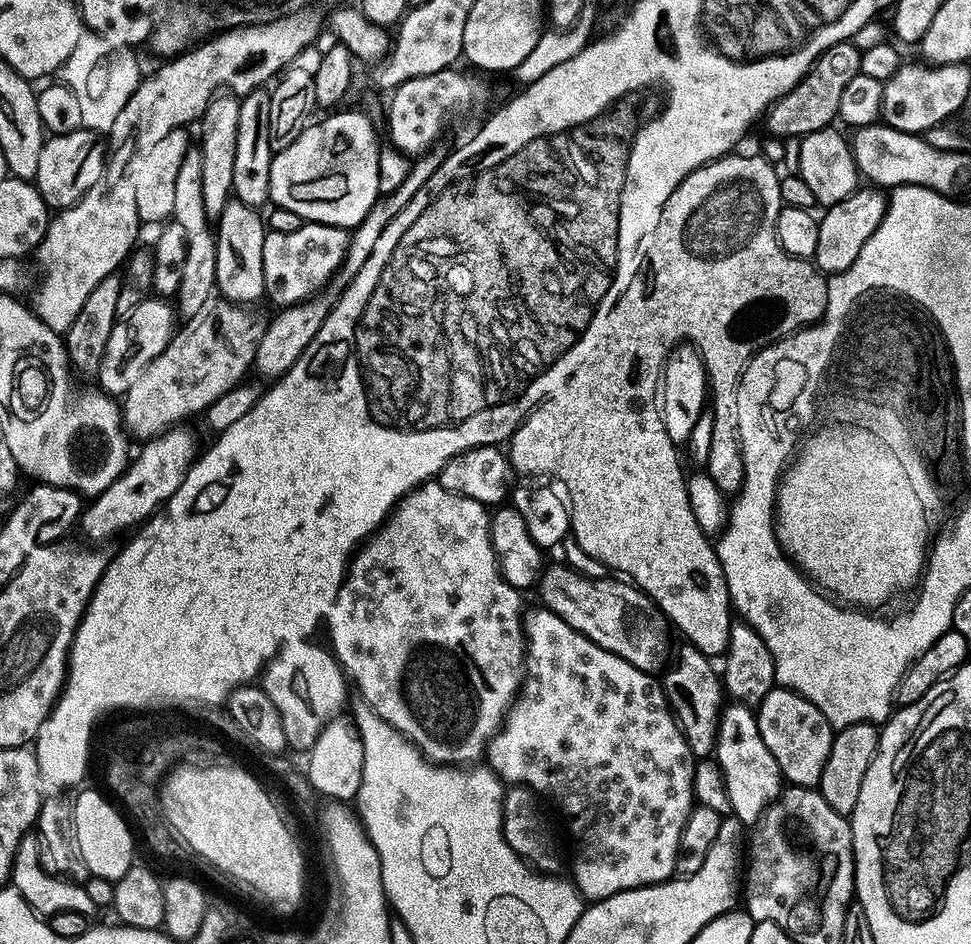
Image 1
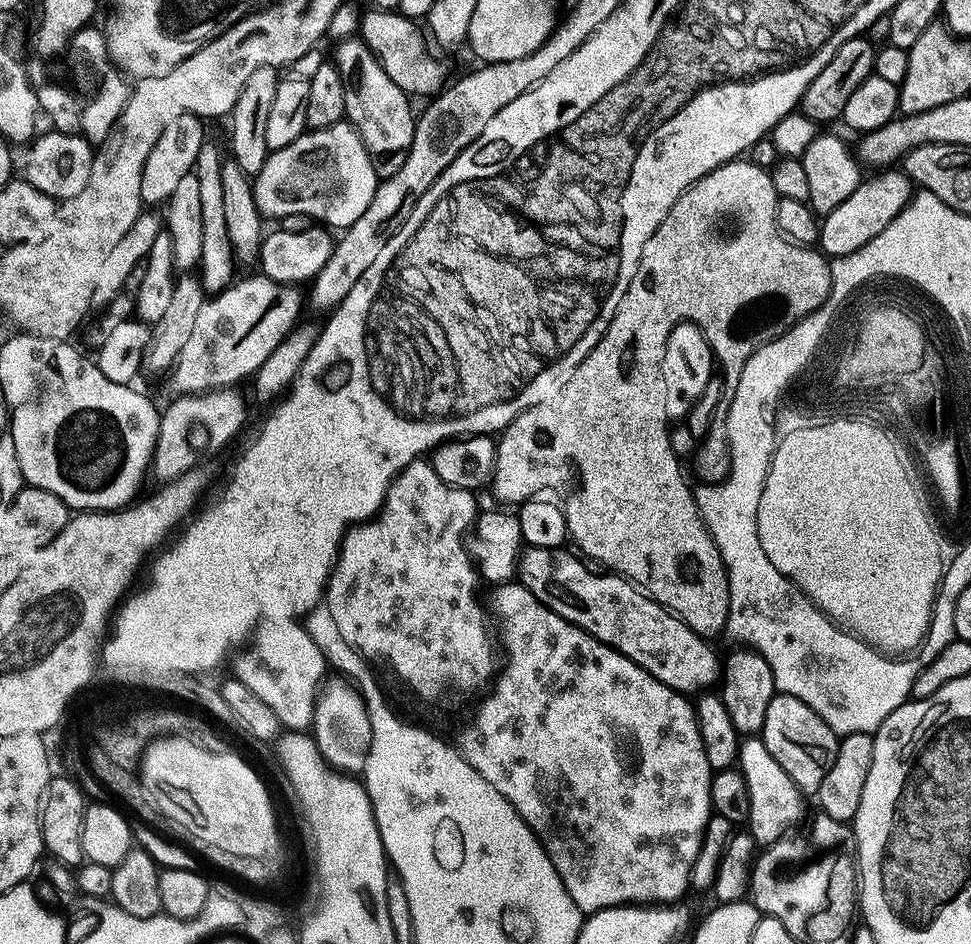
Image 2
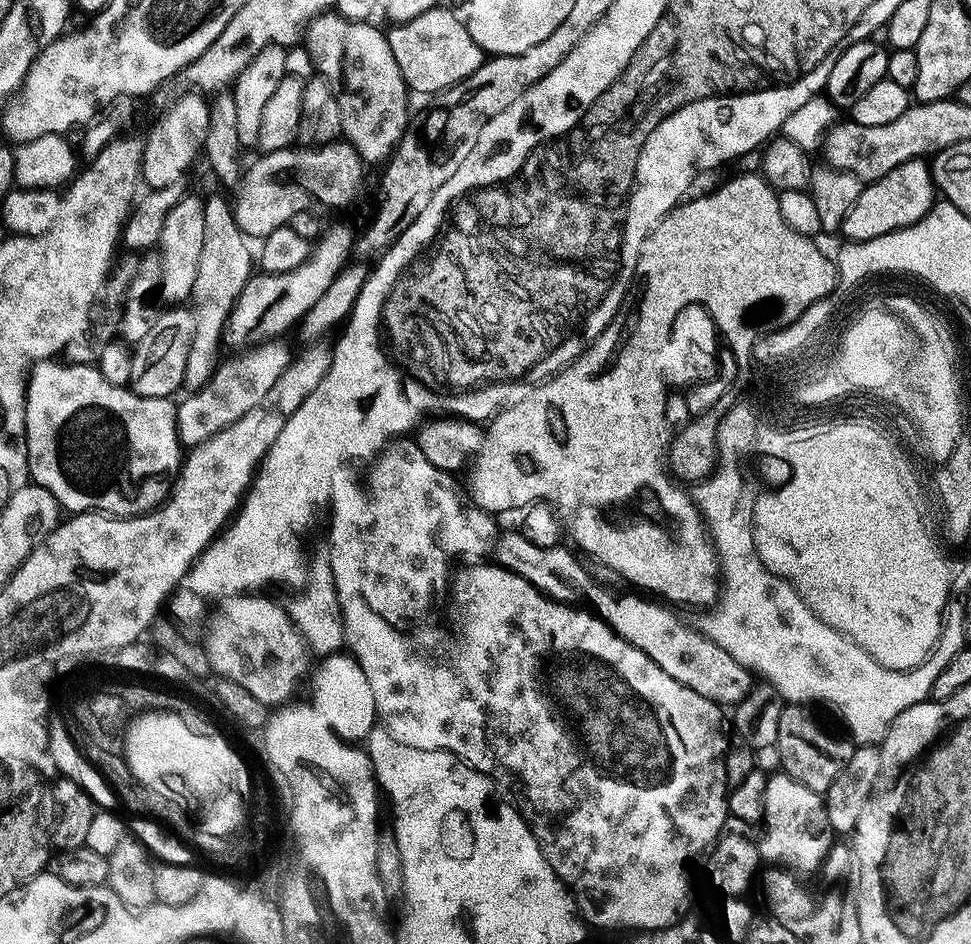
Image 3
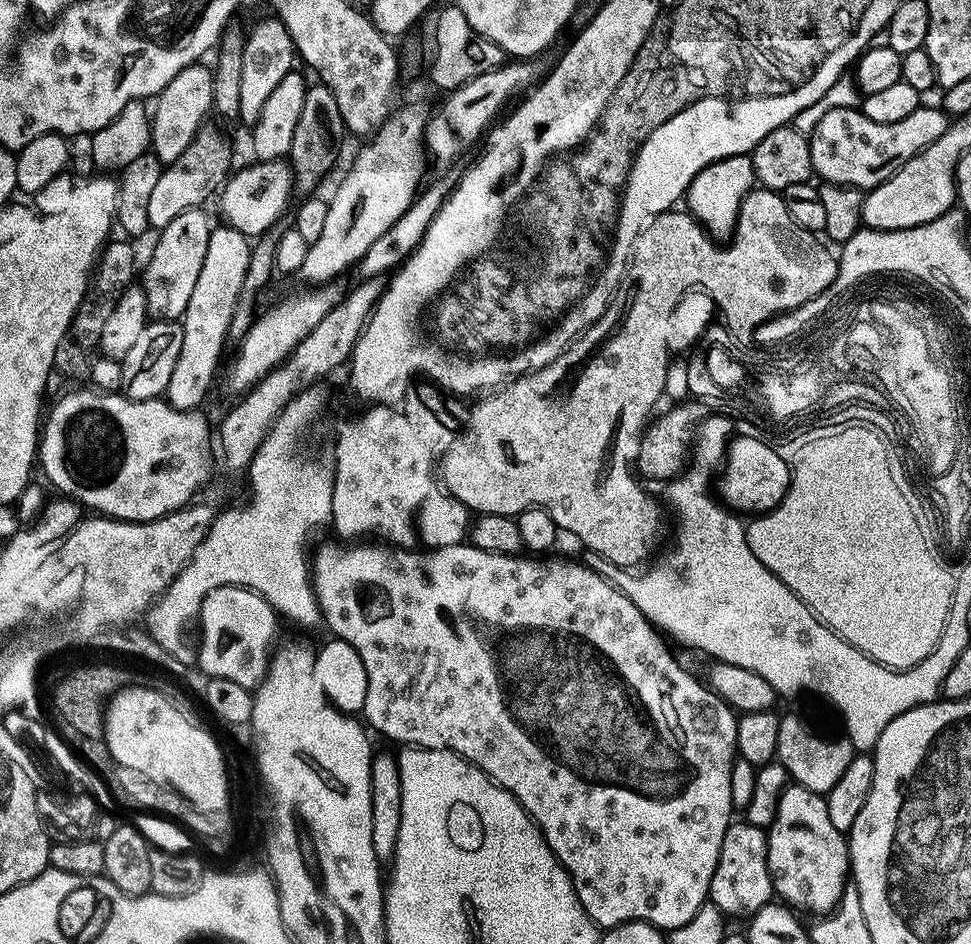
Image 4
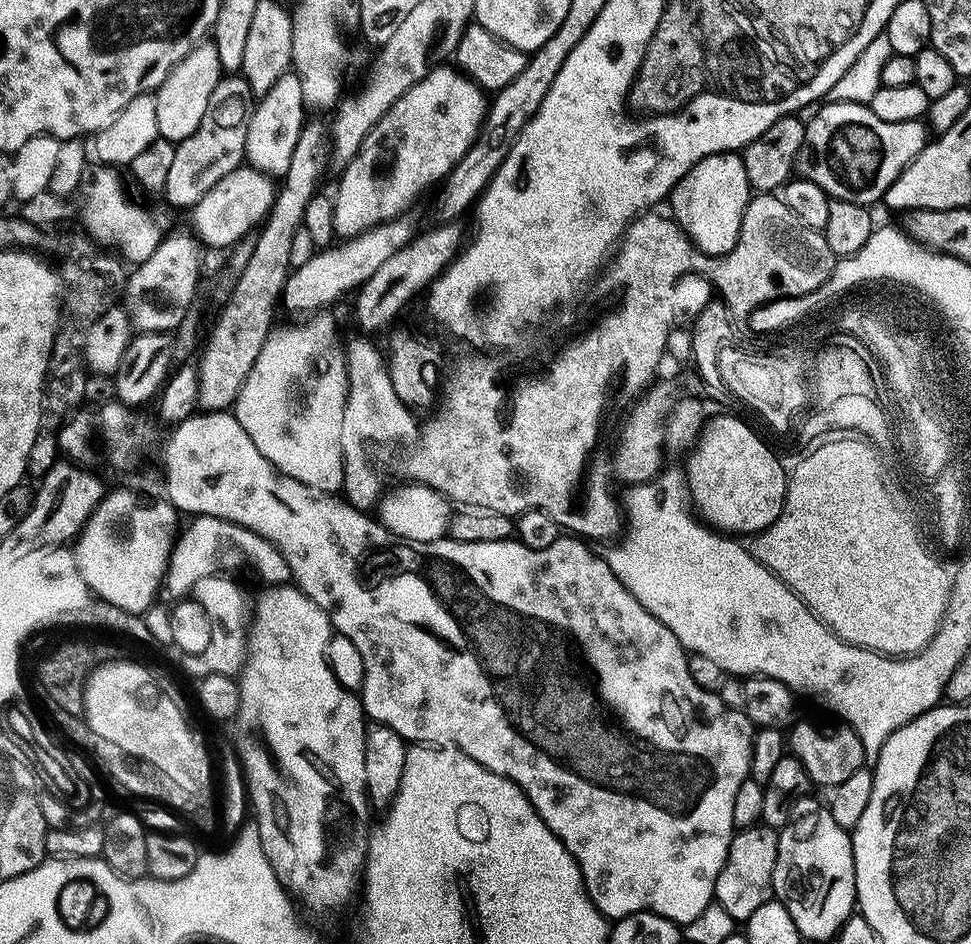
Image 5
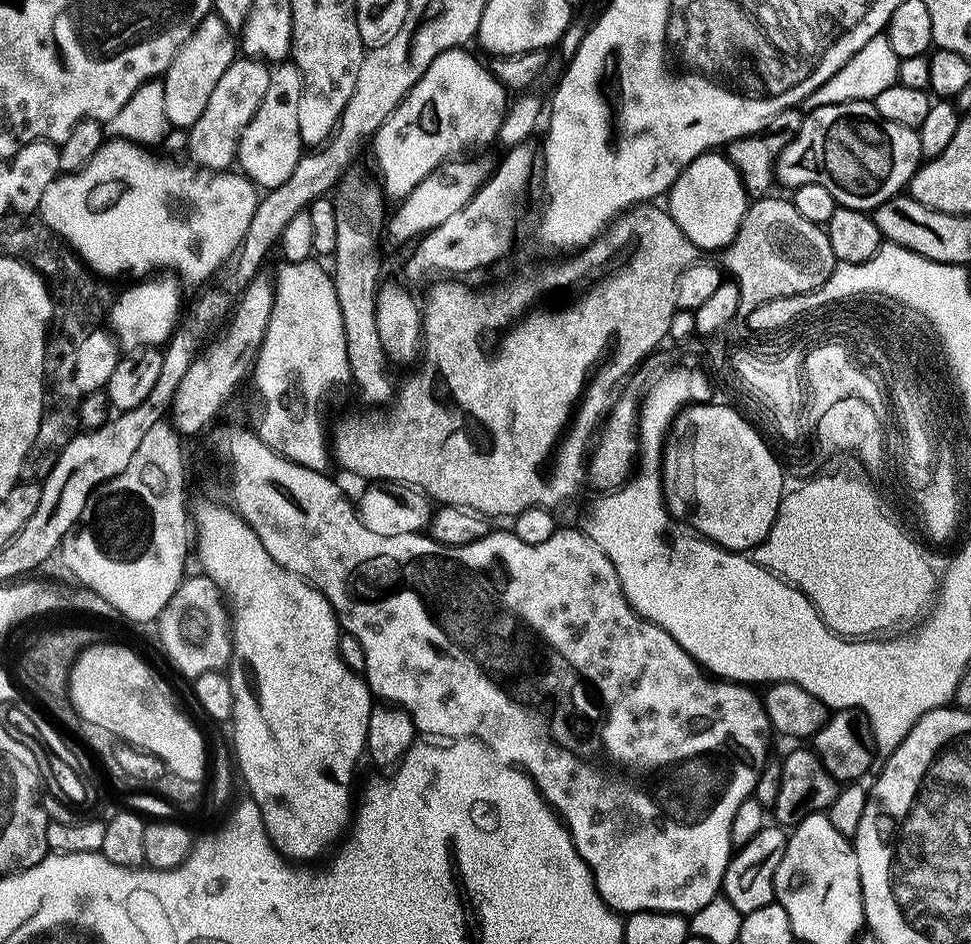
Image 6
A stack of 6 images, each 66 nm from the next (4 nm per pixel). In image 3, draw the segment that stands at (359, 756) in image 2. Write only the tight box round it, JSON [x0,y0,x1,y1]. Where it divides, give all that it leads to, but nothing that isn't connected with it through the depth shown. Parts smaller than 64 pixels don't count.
[310,652,378,744]

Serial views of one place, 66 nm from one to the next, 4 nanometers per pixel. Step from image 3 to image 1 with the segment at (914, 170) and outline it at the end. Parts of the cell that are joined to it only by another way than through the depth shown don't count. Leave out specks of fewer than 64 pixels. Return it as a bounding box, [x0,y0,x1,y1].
[814,186,889,277]

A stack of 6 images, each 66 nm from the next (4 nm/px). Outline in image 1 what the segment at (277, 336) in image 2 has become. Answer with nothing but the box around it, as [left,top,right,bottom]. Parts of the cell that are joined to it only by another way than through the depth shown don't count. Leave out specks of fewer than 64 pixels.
[122,301,267,442]

